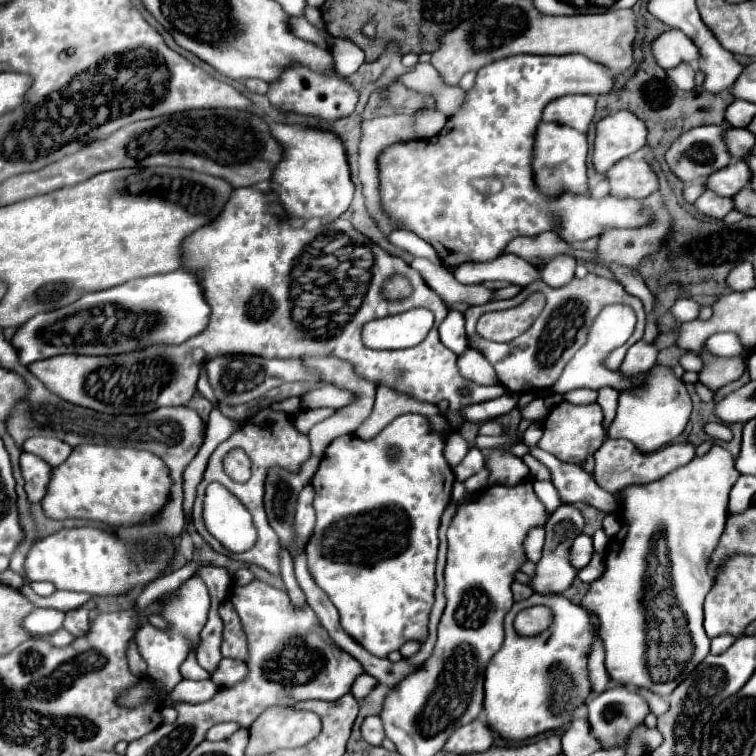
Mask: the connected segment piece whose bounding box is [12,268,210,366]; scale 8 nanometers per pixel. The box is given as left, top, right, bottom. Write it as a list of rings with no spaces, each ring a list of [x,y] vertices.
[[[178,268],[168,274],[136,278],[98,294],[90,292],[74,304],[36,314],[26,326],[18,328],[12,344],[24,366],[56,354],[116,356],[156,344],[182,344],[204,332],[208,320],[210,306],[204,298],[198,274],[188,268]]]

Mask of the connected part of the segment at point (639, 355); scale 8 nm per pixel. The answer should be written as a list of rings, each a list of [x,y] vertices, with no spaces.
[[[638,340],[626,354],[624,364],[620,370],[624,370],[626,374],[640,374],[650,370],[652,366],[656,366],[656,356],[658,350],[652,344],[646,344],[644,340]]]

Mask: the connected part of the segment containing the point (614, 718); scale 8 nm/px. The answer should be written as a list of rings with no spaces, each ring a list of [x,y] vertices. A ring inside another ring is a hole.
[[[614,686],[614,688],[594,696],[588,702],[588,724],[590,724],[592,734],[596,736],[596,740],[600,742],[600,746],[604,750],[624,748],[626,742],[628,742],[628,734],[636,726],[644,724],[644,718],[648,714],[650,714],[648,702],[640,694],[636,694],[632,688],[626,688],[626,686]]]

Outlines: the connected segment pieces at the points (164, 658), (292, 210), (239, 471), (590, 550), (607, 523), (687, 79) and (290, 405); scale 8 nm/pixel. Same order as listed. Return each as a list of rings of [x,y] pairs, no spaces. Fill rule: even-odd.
[[[190,578],[186,580],[176,592],[166,594],[164,596],[164,604],[162,606],[162,616],[172,624],[170,630],[156,630],[150,624],[144,624],[136,636],[134,642],[138,646],[138,652],[142,654],[142,658],[148,664],[148,676],[152,676],[154,682],[160,684],[160,688],[164,690],[172,690],[180,680],[180,666],[186,660],[190,648],[198,646],[198,634],[206,624],[206,616],[208,616],[208,608],[210,608],[210,598],[208,598],[208,590],[204,586],[202,580],[198,578]]]
[[[270,124],[272,136],[284,146],[284,158],[278,162],[272,174],[272,192],[286,208],[288,218],[338,218],[348,210],[354,198],[354,182],[350,178],[350,166],[344,142],[330,130],[316,130],[304,124]]]
[[[240,448],[232,449],[223,460],[225,472],[237,482],[246,482],[251,476],[251,462]]]
[[[580,534],[576,540],[574,540],[574,546],[572,546],[572,566],[574,568],[584,568],[590,558],[594,554],[594,546],[592,546],[592,536],[586,536],[586,534]]]
[[[608,514],[608,516],[604,518],[604,532],[606,532],[606,536],[612,538],[612,536],[616,536],[618,530],[620,530],[620,520],[618,520],[618,516],[616,516],[616,514]]]
[[[680,64],[672,70],[668,70],[668,76],[674,80],[674,84],[682,90],[692,90],[696,84],[694,84],[694,66],[692,64]]]
[[[286,398],[282,402],[276,402],[272,408],[280,410],[280,412],[286,412],[286,414],[294,414],[294,412],[300,410],[300,398]]]

